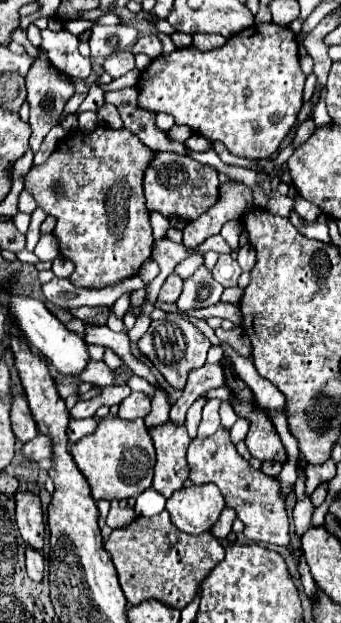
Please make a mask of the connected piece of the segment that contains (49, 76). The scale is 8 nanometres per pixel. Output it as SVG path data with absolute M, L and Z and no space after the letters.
M40 50L42 58L34 60L34 68L30 68L30 76L26 76L26 88L28 88L28 104L30 104L30 126L32 126L32 136L30 136L30 150L36 154L44 136L50 132L52 126L56 126L64 104L72 98L74 84L68 76L60 76L58 70L46 60L46 54Z

